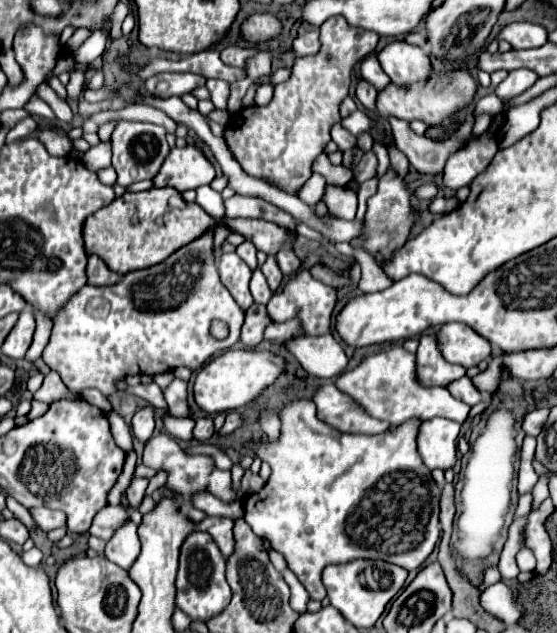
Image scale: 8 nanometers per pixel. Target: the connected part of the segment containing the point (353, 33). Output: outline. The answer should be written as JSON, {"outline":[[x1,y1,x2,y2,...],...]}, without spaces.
{"outline":[[330,17,320,27,322,49,310,57,298,57,292,65,290,79,274,87,274,99,266,107,246,107,232,115,224,139,242,169,252,177,266,177,276,187,296,193,310,179,310,165,330,141,332,125,340,123,340,103,348,95,352,69,360,59,370,55,378,45,374,31,350,27,346,19]]}

